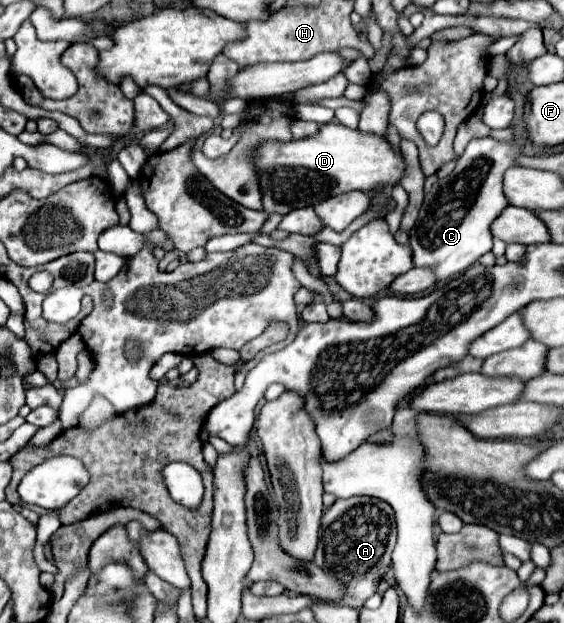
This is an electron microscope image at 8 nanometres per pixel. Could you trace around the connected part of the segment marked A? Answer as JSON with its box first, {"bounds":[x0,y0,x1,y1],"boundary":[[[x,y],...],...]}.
{"bounds":[315,497,397,607],"boundary":[[[349,497],[337,499],[321,519],[319,545],[315,563],[345,581],[347,595],[341,605],[363,607],[363,603],[377,591],[381,577],[391,565],[391,551],[397,539],[395,513],[389,503],[375,497]]]}

